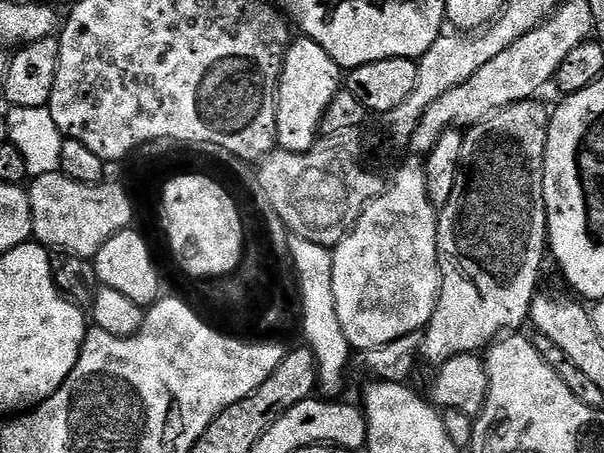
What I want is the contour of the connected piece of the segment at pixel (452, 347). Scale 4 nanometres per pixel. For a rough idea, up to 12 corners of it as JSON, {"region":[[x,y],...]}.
{"region":[[551,112],[465,132],[440,205],[439,366],[529,320]]}

